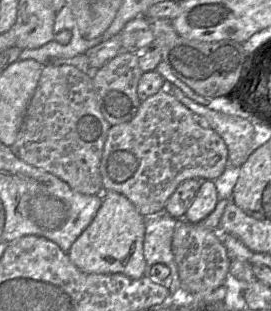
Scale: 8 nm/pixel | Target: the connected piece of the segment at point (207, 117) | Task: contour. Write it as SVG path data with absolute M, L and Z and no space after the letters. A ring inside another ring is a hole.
M165 81L161 90L172 94L200 121L221 136L228 149L226 167L241 167L254 151L254 128L247 119L214 111L207 106L198 104L169 82Z

